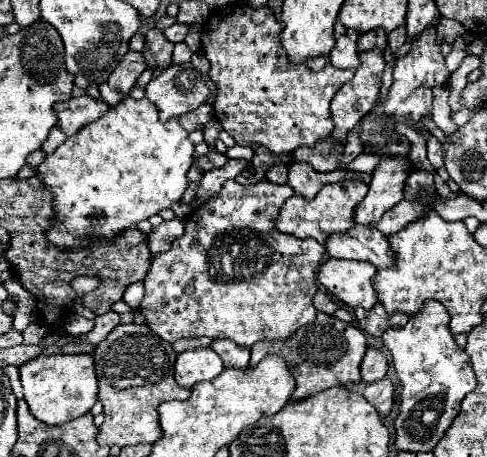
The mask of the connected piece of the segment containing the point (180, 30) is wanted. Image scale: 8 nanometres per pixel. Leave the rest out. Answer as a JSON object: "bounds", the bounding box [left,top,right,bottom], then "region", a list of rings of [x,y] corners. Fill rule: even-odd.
{"bounds":[163,23,189,43],"region":[[[175,23],[175,25],[171,25],[169,29],[165,29],[163,33],[165,33],[165,37],[167,37],[171,43],[181,43],[181,41],[185,41],[185,37],[187,37],[187,33],[189,33],[189,27]]]}

